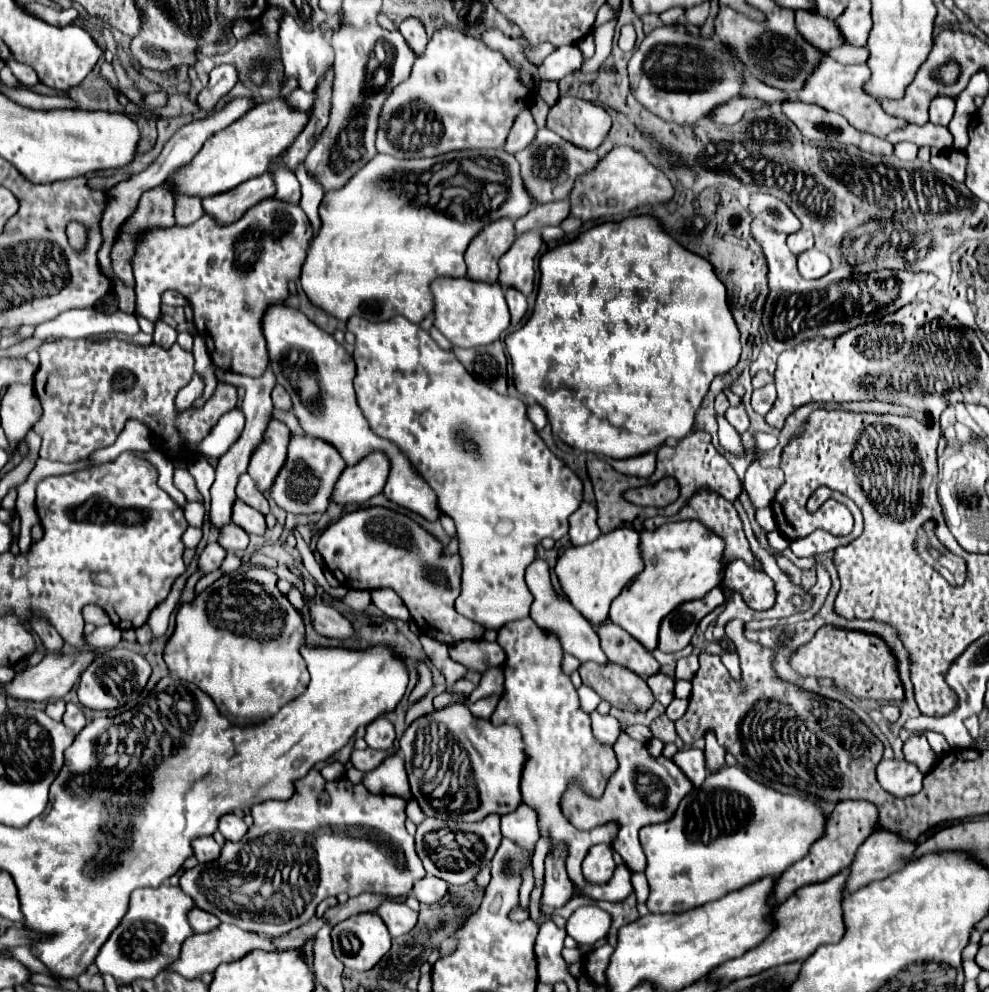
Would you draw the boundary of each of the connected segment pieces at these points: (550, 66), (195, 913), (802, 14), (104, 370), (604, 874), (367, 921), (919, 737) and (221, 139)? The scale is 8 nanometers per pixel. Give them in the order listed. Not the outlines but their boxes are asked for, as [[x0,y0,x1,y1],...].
[[539,46,583,80],[189,908,221,932],[795,10,843,52],[33,338,237,462],[583,844,615,884],[331,912,391,970],[903,734,940,774],[167,100,309,198]]

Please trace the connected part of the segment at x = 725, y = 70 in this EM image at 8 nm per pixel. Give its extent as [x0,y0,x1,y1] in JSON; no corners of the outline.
[629,22,745,126]

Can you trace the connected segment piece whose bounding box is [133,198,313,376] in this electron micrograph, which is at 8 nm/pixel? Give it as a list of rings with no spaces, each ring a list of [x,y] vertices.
[[[267,198],[249,208],[241,220],[219,226],[209,216],[203,216],[195,224],[181,228],[165,228],[153,230],[139,238],[137,254],[135,254],[135,296],[137,308],[135,314],[155,322],[159,316],[159,298],[165,292],[165,286],[181,292],[193,306],[195,326],[201,338],[205,340],[211,360],[217,368],[229,370],[245,376],[263,376],[267,370],[267,346],[261,332],[261,318],[267,306],[281,304],[289,296],[287,276],[299,276],[301,264],[305,260],[305,252],[309,248],[309,240],[313,238],[313,226],[299,204],[283,202],[277,198]]]

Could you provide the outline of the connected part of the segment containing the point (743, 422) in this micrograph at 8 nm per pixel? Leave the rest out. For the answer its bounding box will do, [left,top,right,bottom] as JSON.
[725,404,749,432]

